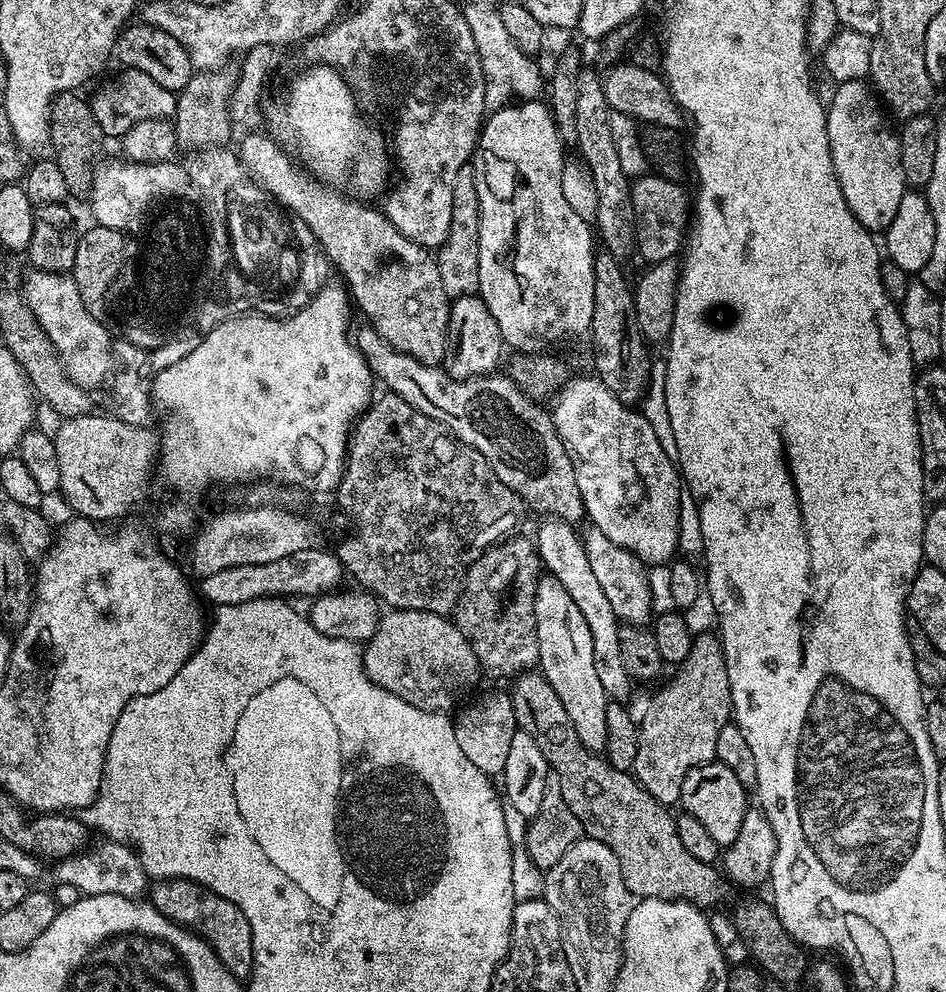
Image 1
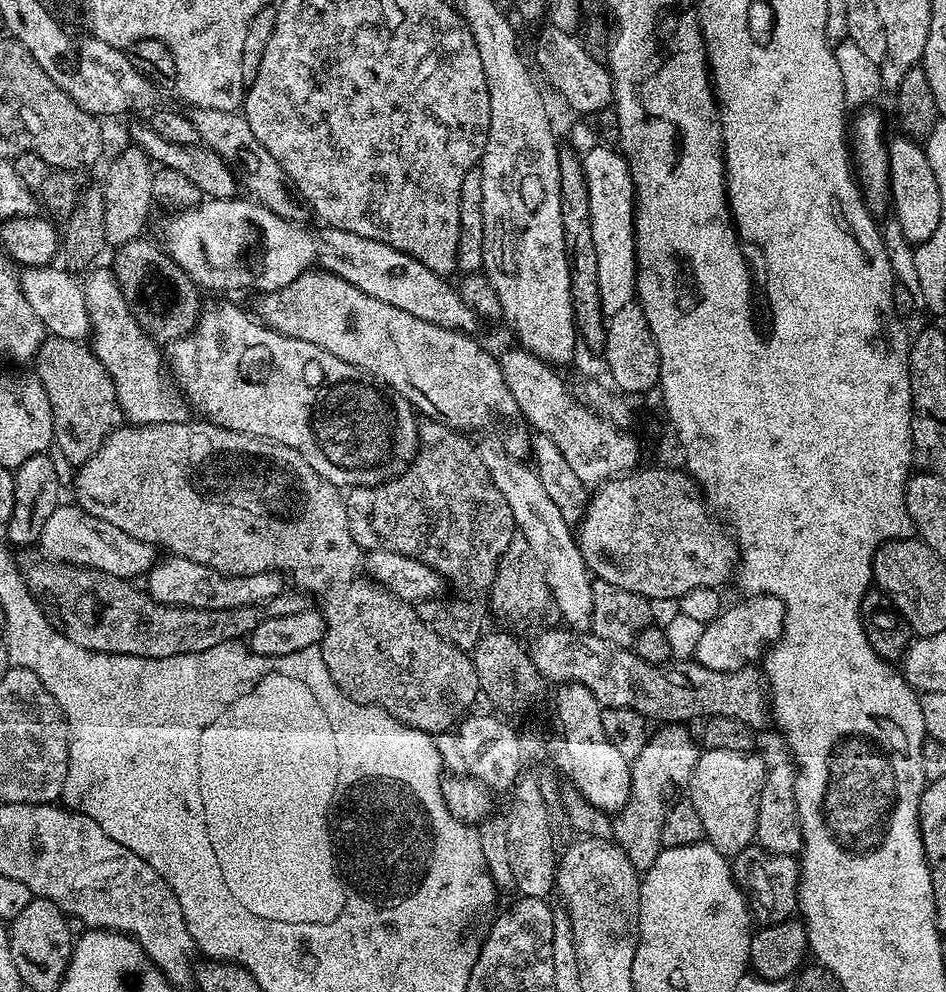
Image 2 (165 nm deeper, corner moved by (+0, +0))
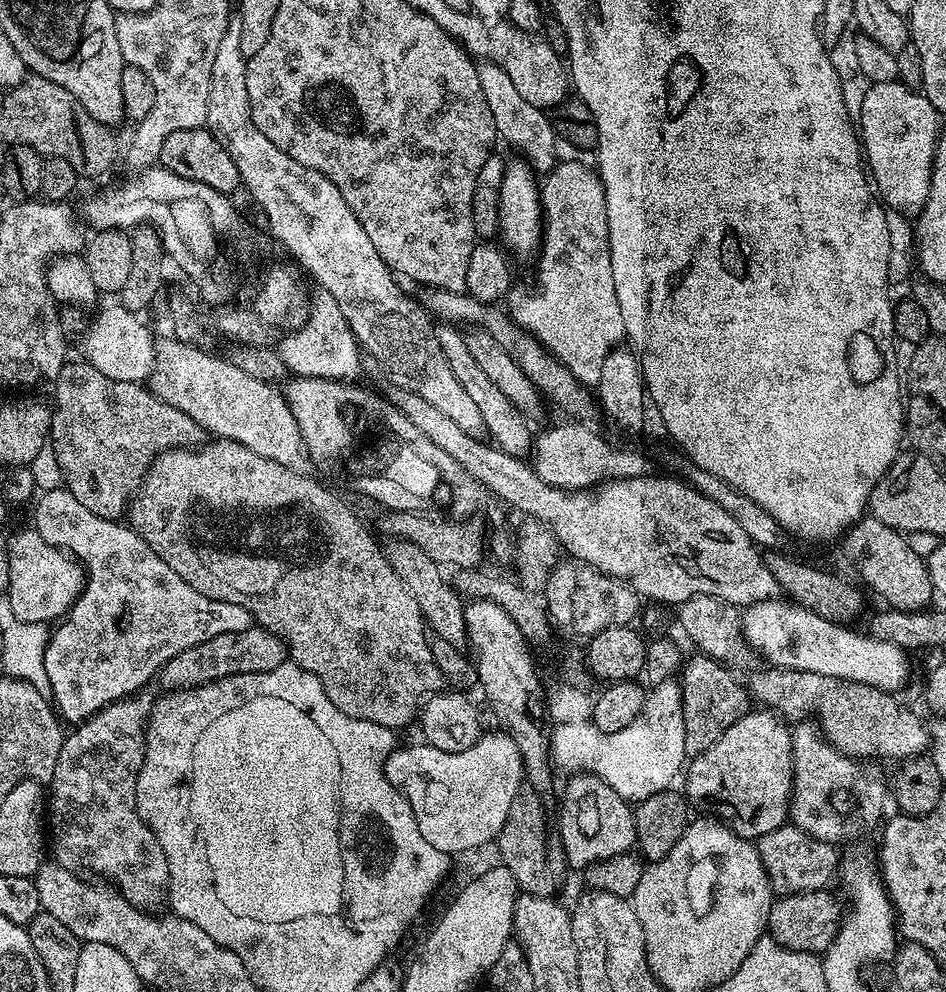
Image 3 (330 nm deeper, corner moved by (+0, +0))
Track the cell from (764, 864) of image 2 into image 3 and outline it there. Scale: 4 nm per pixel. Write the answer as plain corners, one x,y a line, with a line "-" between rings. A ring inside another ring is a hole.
786,822
778,830
770,830
770,834
762,834
755,841
758,854
762,858
762,866
772,884
773,893
789,896
795,892
813,892
819,888
827,889
832,875
837,875
842,864
837,845
827,844
818,838
810,838
802,830
798,830
790,822

